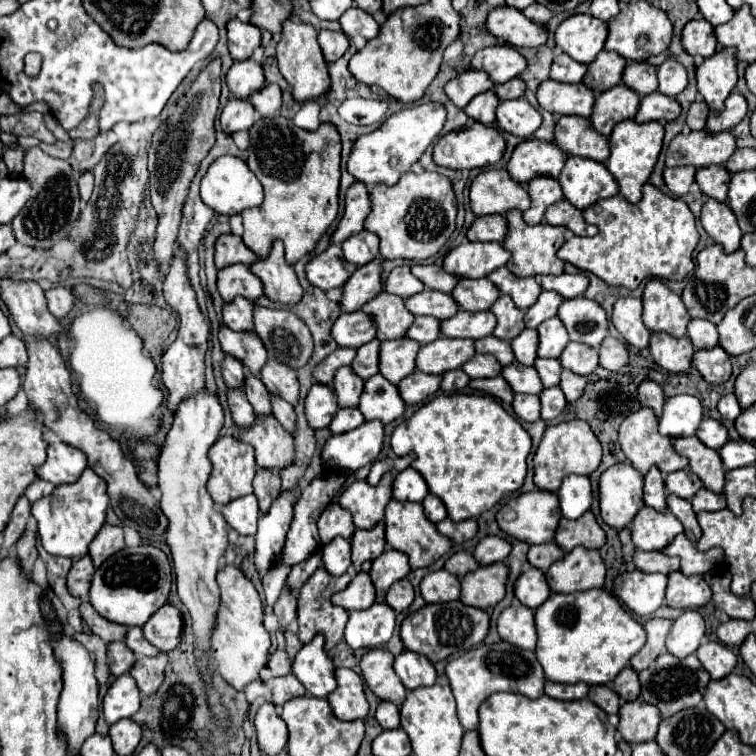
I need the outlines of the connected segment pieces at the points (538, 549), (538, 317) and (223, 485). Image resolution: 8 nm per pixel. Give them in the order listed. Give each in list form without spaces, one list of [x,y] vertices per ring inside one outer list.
[[[556,541],[542,543],[542,545],[530,545],[528,549],[528,561],[540,571],[546,571],[560,557],[564,557],[564,551],[556,545]]]
[[[542,291],[542,295],[538,297],[538,301],[524,315],[526,327],[536,329],[542,321],[546,321],[550,317],[556,317],[556,309],[560,307],[560,303],[562,303],[562,297],[558,293],[554,293],[554,291]]]
[[[224,435],[208,451],[212,473],[208,479],[208,493],[214,503],[226,505],[236,497],[252,493],[252,479],[256,475],[256,461],[252,445]]]

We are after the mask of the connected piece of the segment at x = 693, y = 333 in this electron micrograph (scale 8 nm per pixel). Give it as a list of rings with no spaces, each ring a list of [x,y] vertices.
[[[692,319],[688,323],[688,337],[696,349],[712,349],[718,345],[716,325],[704,319]]]

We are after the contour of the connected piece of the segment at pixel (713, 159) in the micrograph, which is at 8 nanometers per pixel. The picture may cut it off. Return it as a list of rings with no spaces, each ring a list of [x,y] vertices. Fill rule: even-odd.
[[[684,131],[676,135],[666,151],[666,165],[724,165],[736,151],[736,137],[730,131],[708,133],[708,131]]]

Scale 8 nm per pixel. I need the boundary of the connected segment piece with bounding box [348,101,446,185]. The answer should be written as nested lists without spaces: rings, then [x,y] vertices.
[[[424,103],[416,107],[402,109],[394,115],[390,115],[376,131],[362,135],[348,159],[348,171],[362,183],[386,183],[394,185],[404,173],[410,171],[410,167],[422,157],[426,147],[440,135],[442,127],[446,123],[446,109],[442,103]]]

